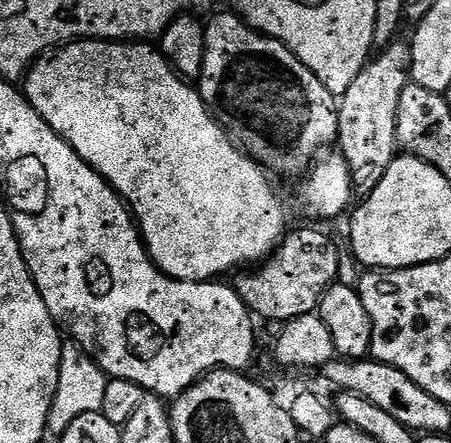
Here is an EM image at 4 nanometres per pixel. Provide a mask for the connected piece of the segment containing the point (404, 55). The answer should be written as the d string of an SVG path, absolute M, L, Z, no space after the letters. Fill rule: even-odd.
M394 42L388 48L380 49L379 54L374 55L366 63L365 68L351 82L351 87L347 89L347 94L339 98L337 105L337 139L336 147L340 156L347 162L349 177L353 183L354 193L358 197L364 198L383 182L383 174L391 166L391 162L398 155L399 145L397 142L397 115L399 114L399 94L403 94L405 85L410 83L411 69L413 66L413 49L408 43Z

